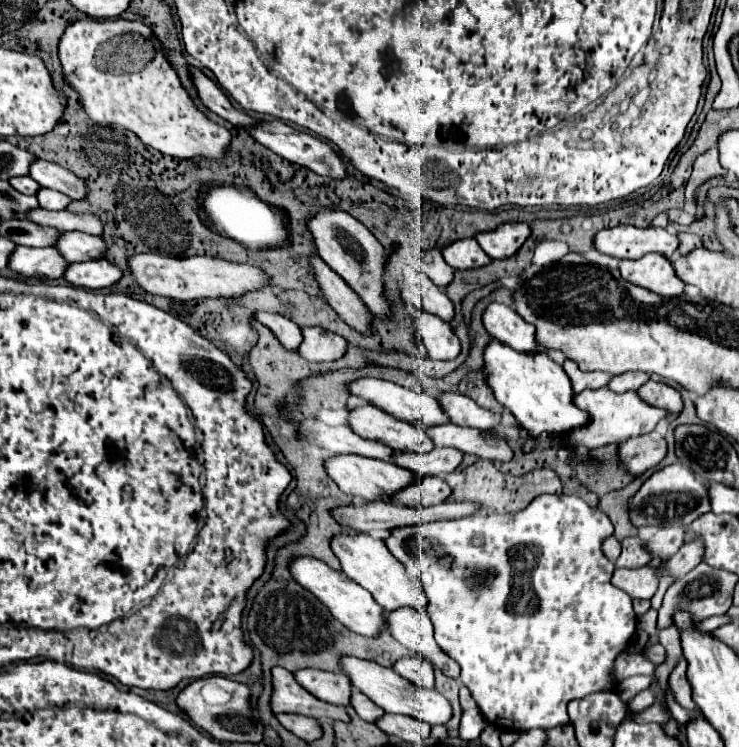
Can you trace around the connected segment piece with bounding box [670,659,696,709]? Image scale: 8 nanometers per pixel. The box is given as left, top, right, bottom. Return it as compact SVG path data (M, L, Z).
M684 659L678 661L678 665L674 667L674 671L670 673L670 691L674 695L674 699L684 707L684 709L694 709L694 701L692 701L692 689L690 683L686 679L686 665Z

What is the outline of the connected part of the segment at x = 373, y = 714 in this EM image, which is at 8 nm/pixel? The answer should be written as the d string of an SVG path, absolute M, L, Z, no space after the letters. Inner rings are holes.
M352 689L352 707L364 721L376 721L380 715L384 715L384 711L380 711L380 707L376 707L376 703L372 703L364 693L360 693L356 689Z

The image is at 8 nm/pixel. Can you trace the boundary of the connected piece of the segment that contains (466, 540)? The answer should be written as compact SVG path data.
M540 495L526 509L516 513L506 513L506 515L480 513L480 515L470 515L468 519L454 519L454 521L444 519L444 521L432 521L426 525L396 527L386 537L386 547L390 549L390 553L406 567L410 577L420 579L426 591L428 615L434 625L436 643L452 659L456 659L456 663L460 665L460 681L470 689L484 717L492 725L502 727L502 731L530 731L530 729L548 729L548 727L564 725L570 721L566 713L566 703L570 699L584 697L594 691L612 691L612 683L608 677L612 663L636 633L636 615L632 611L632 599L610 583L614 563L610 563L600 551L602 539L612 533L614 533L614 527L608 515L600 513L598 509L592 509L582 499L572 495Z

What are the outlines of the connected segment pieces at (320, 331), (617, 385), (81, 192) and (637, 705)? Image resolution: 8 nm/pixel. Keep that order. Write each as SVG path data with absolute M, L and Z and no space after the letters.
M302 327L302 337L298 351L308 361L334 361L346 351L346 339L324 327Z
M628 371L628 373L622 373L622 375L614 375L610 381L608 381L608 389L612 389L614 393L626 393L626 391L634 391L638 389L640 385L644 385L650 377L646 373L640 373L640 371Z
M36 159L36 161L32 161L28 175L42 187L60 191L60 193L68 195L70 199L82 199L86 195L86 185L72 171L68 171L56 163Z
M644 689L644 691L640 691L640 693L630 701L630 709L632 709L634 713L638 713L638 711L650 707L652 703L654 703L654 695L652 695L652 691L650 691L650 689Z

